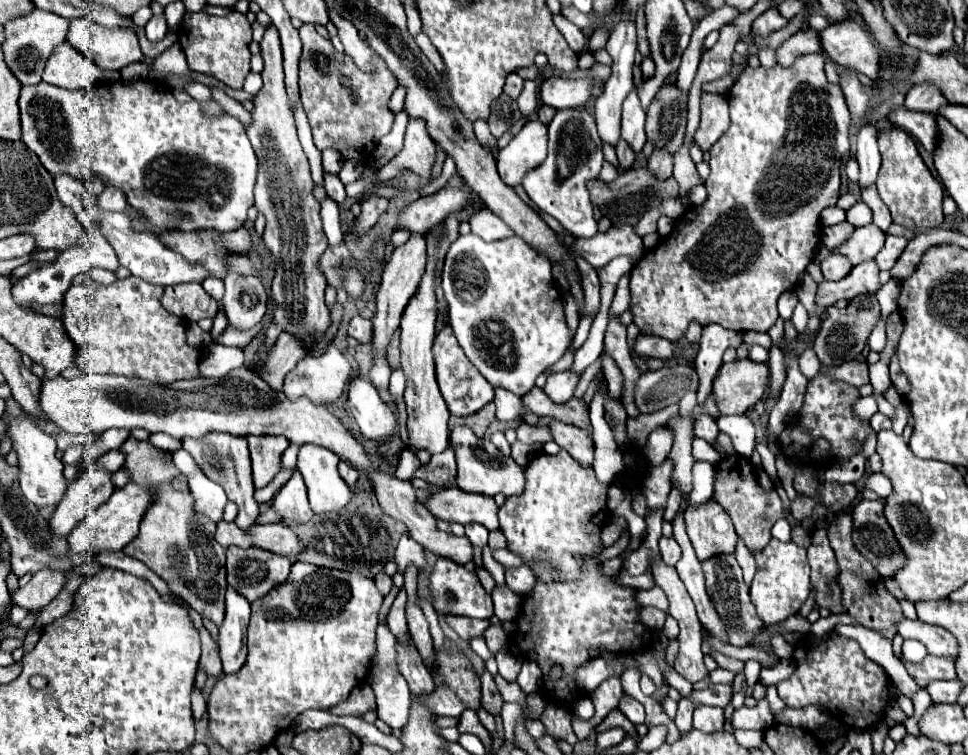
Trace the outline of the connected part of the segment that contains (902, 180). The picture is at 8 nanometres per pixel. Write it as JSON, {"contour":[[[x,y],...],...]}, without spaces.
{"contour":[[[893,126],[887,134],[879,134],[877,142],[883,158],[877,178],[877,190],[881,200],[890,210],[893,223],[909,228],[913,232],[939,228],[943,224],[943,212],[941,212],[943,186],[933,178],[933,174],[925,166],[923,158],[917,152],[915,140],[905,130]]]}

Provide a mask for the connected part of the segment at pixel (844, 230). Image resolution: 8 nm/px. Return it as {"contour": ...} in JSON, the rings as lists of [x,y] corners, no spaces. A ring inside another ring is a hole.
{"contour":[[[847,220],[841,222],[841,224],[835,224],[835,226],[825,226],[821,240],[823,240],[823,244],[825,244],[827,248],[837,248],[837,246],[843,244],[845,240],[849,240],[849,236],[853,234],[853,230],[855,230],[855,228],[853,228]]]}

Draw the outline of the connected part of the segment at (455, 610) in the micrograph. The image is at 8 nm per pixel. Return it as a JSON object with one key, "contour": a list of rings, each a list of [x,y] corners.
{"contour":[[[437,558],[431,578],[429,578],[429,588],[433,594],[433,606],[443,614],[455,614],[455,616],[469,616],[469,618],[491,618],[493,616],[493,602],[491,596],[483,590],[479,578],[475,572],[465,570],[457,562],[451,562],[449,558]]]}

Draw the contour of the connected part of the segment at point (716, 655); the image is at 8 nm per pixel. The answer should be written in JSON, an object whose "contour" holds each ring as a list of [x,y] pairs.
{"contour":[[[713,650],[710,655],[715,659],[719,667],[735,673],[736,678],[733,683],[733,694],[739,692],[745,679],[744,662],[734,658],[726,657],[715,650]]]}

